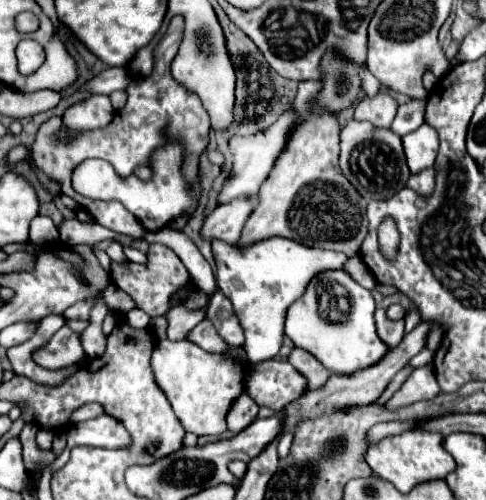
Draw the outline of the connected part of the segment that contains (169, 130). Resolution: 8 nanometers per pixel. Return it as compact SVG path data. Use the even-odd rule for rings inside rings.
M169 35L163 37L161 43L153 51L153 55L155 55L153 75L147 77L147 79L129 83L127 91L131 91L131 93L129 93L127 105L115 115L115 119L107 127L103 127L99 131L83 133L73 143L59 143L59 141L53 139L53 135L61 127L61 117L51 117L49 121L45 121L39 127L37 139L35 139L33 149L31 149L31 157L33 157L35 167L39 167L49 179L57 181L61 185L61 193L69 195L81 207L85 207L87 213L97 223L103 223L103 227L109 227L113 231L133 235L133 237L143 237L145 235L145 227L141 227L139 219L135 215L131 215L117 201L109 201L109 203L93 201L93 199L87 199L87 197L75 193L73 187L71 187L71 173L87 157L99 157L99 159L109 161L121 177L129 177L137 167L149 167L151 155L155 153L155 149L165 147L165 143L177 143L185 151L181 173L183 173L183 177L187 179L189 185L195 183L199 155L205 151L205 147L209 143L209 131L211 131L209 115L203 109L201 99L195 93L183 89L181 85L177 85L171 79L171 73L169 73L169 61L171 59L165 55L165 51L161 51L163 45L169 43L169 41L175 43Z

